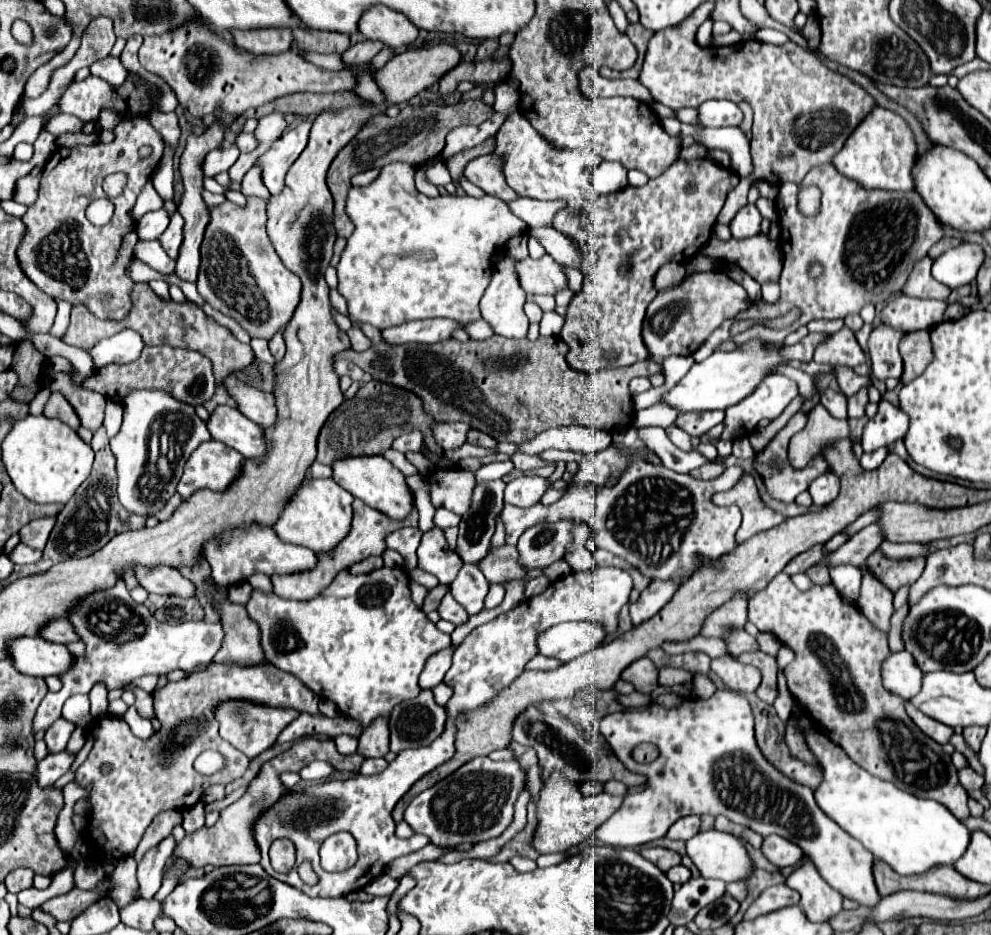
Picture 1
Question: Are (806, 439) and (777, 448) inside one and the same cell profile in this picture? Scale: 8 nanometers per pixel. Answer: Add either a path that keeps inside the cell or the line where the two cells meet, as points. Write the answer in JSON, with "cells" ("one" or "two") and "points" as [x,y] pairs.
{"cells":"two","points":[[806,413],[807,421],[805,427],[791,438],[788,447],[788,459],[791,466],[794,466],[796,469],[803,469],[812,463]]}

